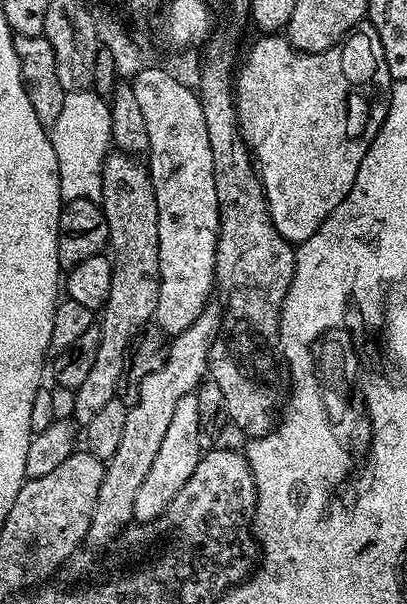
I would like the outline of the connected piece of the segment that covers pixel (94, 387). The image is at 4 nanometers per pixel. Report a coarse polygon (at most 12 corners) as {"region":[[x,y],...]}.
{"region":[[111,152],[100,204],[114,270],[100,347],[74,390],[85,427],[115,400],[160,295],[149,168]]}

